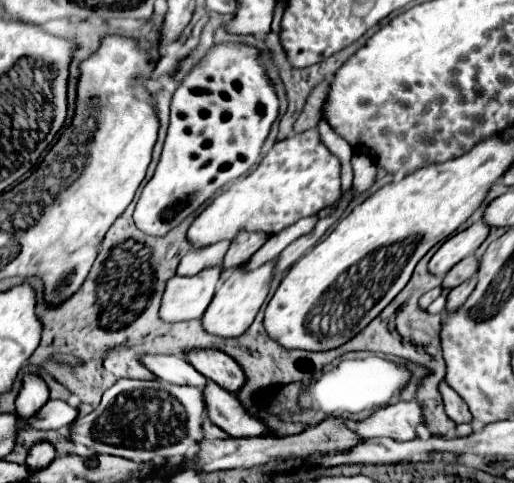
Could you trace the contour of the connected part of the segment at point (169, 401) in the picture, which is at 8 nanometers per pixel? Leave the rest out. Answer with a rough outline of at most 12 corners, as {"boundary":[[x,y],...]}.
{"boundary":[[120,379],[64,435],[102,455],[180,461],[202,389]]}

